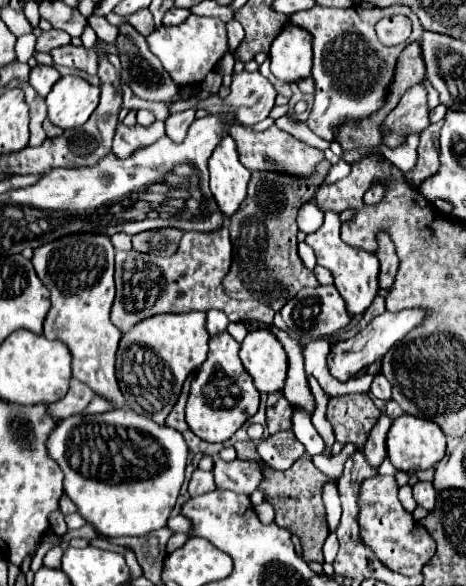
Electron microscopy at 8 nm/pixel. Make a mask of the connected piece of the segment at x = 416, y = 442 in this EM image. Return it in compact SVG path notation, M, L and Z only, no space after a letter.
M402 414L396 418L388 430L388 440L386 440L386 450L390 462L402 470L402 472L412 472L412 470L428 470L436 466L446 450L446 436L438 428L438 424L430 420L422 420L410 414Z

